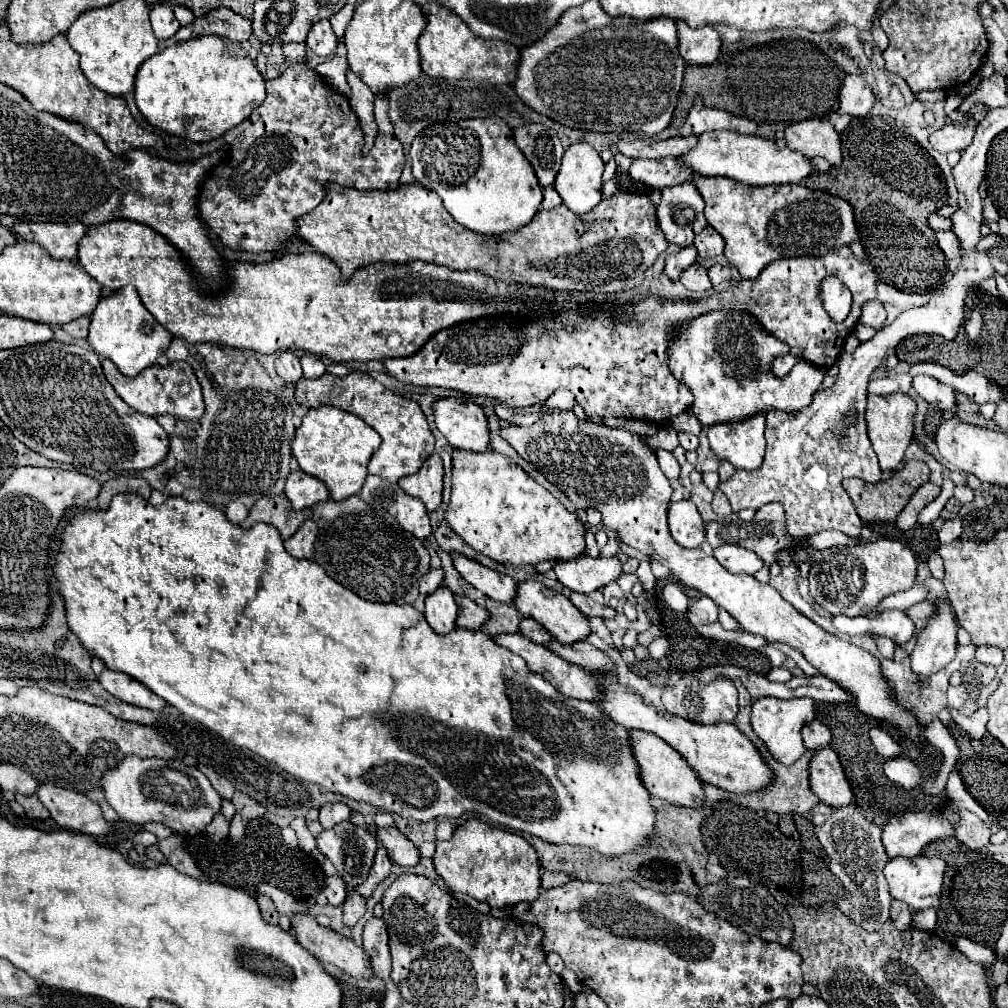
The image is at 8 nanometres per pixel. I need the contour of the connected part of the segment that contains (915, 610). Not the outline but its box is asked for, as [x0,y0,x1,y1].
[907,600,935,630]

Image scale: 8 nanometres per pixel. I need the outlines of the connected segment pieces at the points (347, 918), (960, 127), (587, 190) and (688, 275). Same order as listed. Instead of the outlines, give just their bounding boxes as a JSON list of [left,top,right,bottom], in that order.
[[343,892,365,926],[929,116,977,154],[553,142,605,214],[679,264,711,292]]

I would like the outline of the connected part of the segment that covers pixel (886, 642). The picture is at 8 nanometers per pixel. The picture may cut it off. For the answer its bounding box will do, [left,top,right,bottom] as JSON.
[869,634,895,660]

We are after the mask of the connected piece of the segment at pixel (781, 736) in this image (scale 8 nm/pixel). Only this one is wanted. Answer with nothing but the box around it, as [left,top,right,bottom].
[751,696,815,766]

